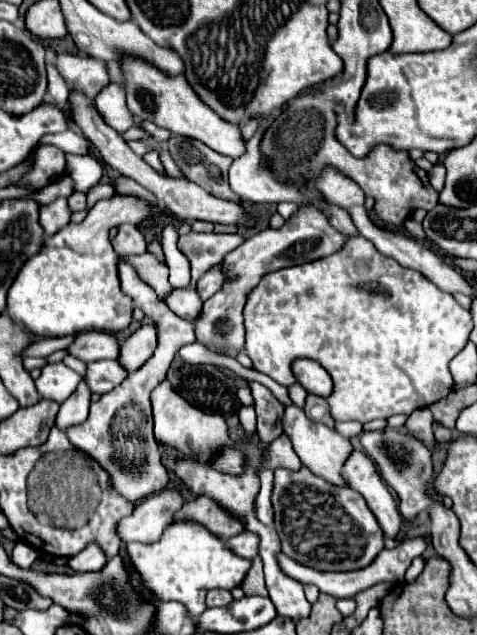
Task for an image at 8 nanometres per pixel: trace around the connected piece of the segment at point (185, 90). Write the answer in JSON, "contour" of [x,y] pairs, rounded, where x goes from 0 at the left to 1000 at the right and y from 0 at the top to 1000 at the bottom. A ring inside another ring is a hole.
{"contour":[[[264,90],[260,96],[252,96],[252,102],[268,128],[260,134],[264,153],[268,153],[268,172],[285,178],[289,187],[310,187],[340,203],[352,203],[361,209],[373,209],[398,219],[415,219],[440,235],[449,235],[453,241],[486,247],[486,250],[507,247],[516,241],[516,222],[503,209],[503,200],[491,194],[465,191],[465,184],[457,184],[436,165],[428,165],[382,118],[352,121],[340,112],[331,115],[323,102],[310,102],[306,96],[277,93],[277,90]]]}

